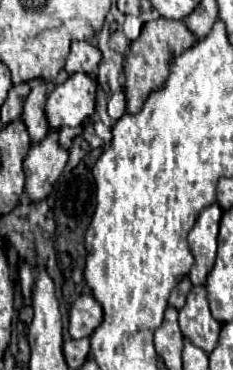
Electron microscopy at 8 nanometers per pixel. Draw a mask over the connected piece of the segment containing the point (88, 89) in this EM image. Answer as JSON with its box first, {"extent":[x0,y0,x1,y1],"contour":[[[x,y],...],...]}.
{"extent":[47,73,95,129],"contour":[[[85,73],[71,75],[47,97],[47,121],[51,129],[79,127],[95,111],[95,81]]]}

